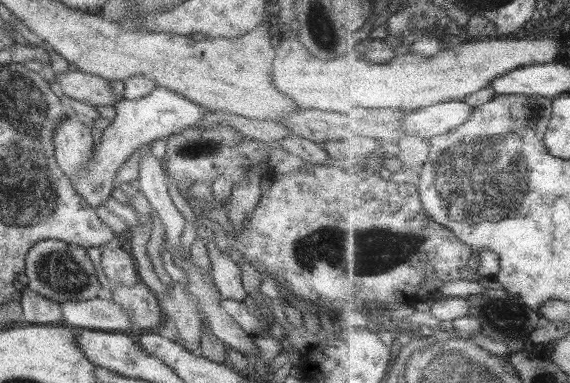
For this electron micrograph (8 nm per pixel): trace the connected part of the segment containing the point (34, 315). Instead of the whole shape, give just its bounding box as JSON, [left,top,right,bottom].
[21,287,63,324]

